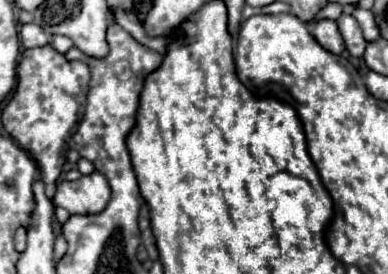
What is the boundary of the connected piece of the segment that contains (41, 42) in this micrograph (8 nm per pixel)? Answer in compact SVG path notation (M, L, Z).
M23 24L19 34L21 34L21 44L25 48L39 48L49 44L49 36L37 24Z

